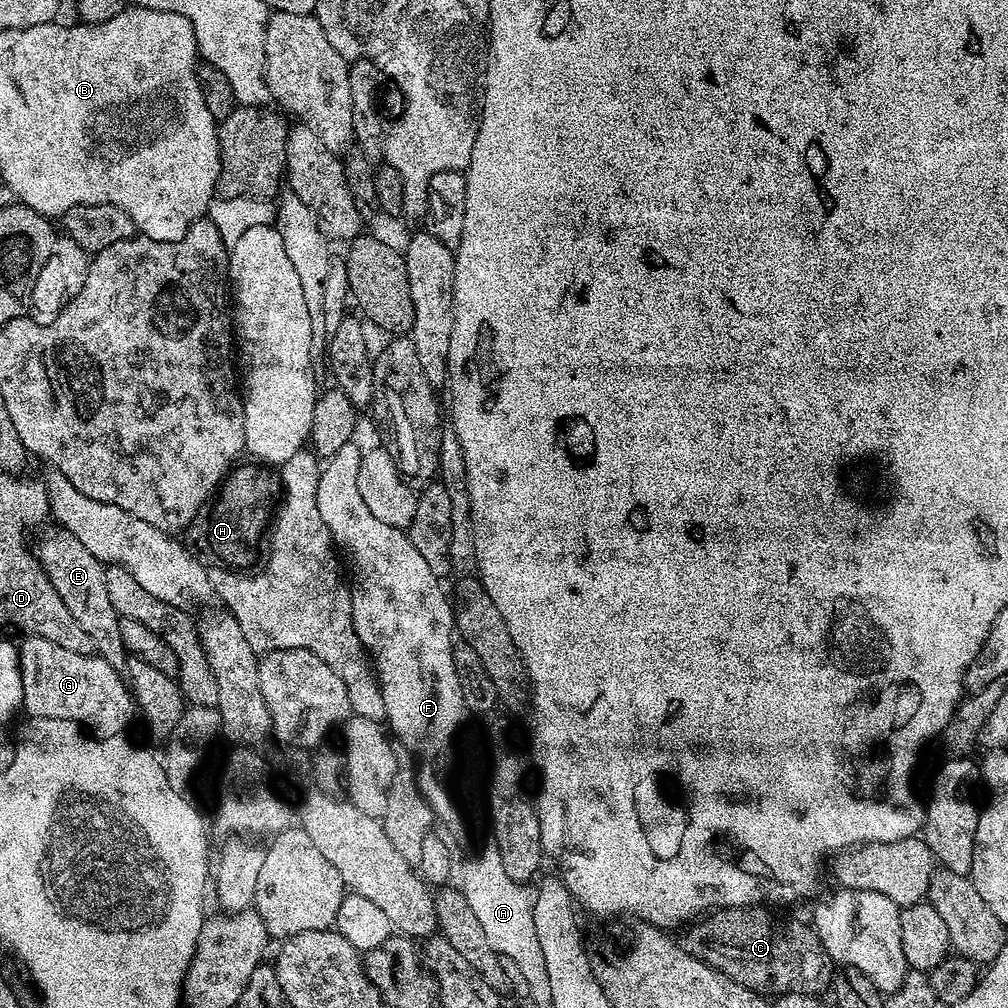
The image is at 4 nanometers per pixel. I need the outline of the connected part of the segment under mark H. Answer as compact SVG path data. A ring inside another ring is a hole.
M240 462L229 471L224 477L219 488L194 514L190 526L182 533L182 543L188 552L205 568L224 568L227 570L248 570L251 564L259 565L266 552L266 537L270 532L270 525L273 523L274 513L278 508L278 501L282 496L282 485L279 475L271 467L260 462L244 464Z

